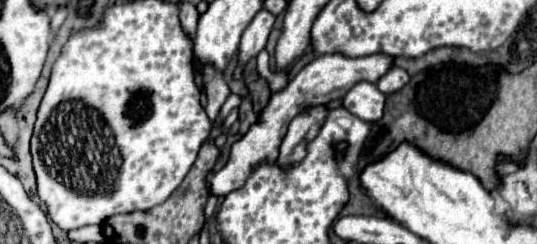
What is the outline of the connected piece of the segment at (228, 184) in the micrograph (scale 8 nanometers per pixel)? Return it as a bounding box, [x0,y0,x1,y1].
[208,53,392,195]

